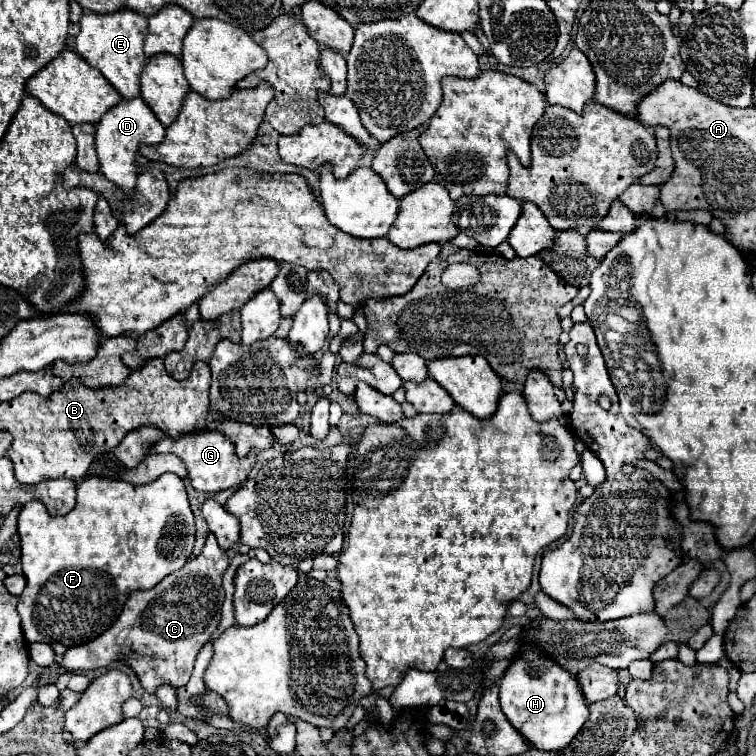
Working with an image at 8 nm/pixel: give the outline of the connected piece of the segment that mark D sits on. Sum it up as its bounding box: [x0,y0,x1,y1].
[95,97,165,193]

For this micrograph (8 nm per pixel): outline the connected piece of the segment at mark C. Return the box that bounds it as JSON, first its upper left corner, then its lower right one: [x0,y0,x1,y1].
[57,533,229,693]

